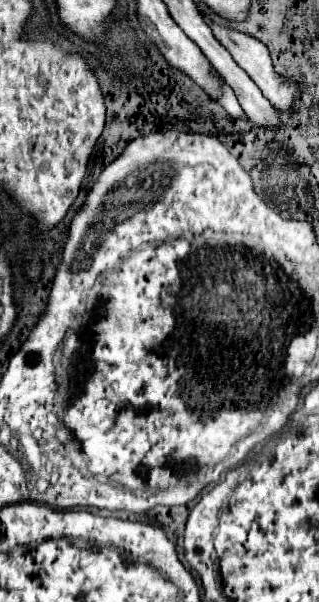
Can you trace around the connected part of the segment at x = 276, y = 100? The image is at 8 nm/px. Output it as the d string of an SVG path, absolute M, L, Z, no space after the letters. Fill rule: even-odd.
M203 16L203 20L205 20L205 22L209 24L209 28L213 30L213 36L229 50L229 54L233 56L233 60L235 60L235 62L249 74L249 78L259 86L259 90L263 92L263 96L265 96L275 108L279 108L279 110L289 110L291 104L293 104L293 100L295 100L295 96L297 96L297 92L299 92L299 88L297 88L297 84L287 82L287 80L281 80L281 78L275 74L267 46L265 46L263 42L259 42L257 38L253 38L253 36L249 36L249 34L243 34L243 32L239 32L239 30L235 30L235 28L227 28L227 26L215 24L209 16Z

